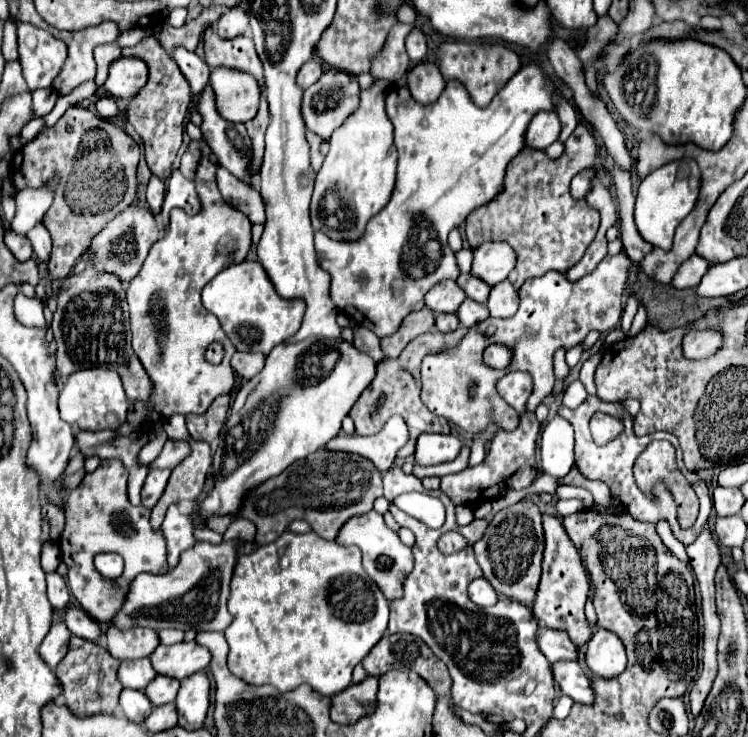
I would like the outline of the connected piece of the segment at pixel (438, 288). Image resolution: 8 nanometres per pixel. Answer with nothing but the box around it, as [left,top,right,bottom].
[425,279,467,313]

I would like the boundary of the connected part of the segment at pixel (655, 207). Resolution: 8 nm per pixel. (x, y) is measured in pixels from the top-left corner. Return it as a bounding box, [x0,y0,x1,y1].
[635,159,699,249]

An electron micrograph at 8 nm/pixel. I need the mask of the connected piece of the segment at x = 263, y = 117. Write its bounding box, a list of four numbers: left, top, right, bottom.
[245,99,269,175]

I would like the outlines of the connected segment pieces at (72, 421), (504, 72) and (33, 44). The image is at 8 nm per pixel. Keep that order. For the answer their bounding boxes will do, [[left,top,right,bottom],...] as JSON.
[[59,369,129,431],[435,41,521,107],[15,21,67,91]]

